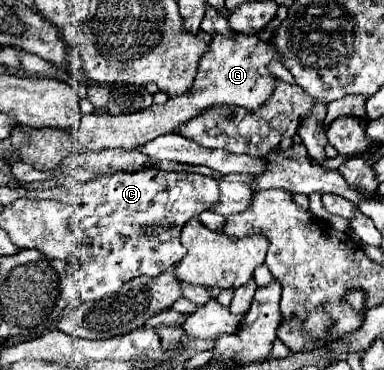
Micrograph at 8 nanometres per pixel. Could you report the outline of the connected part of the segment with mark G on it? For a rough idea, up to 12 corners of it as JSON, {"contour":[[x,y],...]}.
{"contour":[[214,33],[188,93],[74,133],[32,131],[18,161],[56,169],[72,151],[134,151],[208,107],[256,111],[276,47]]}

